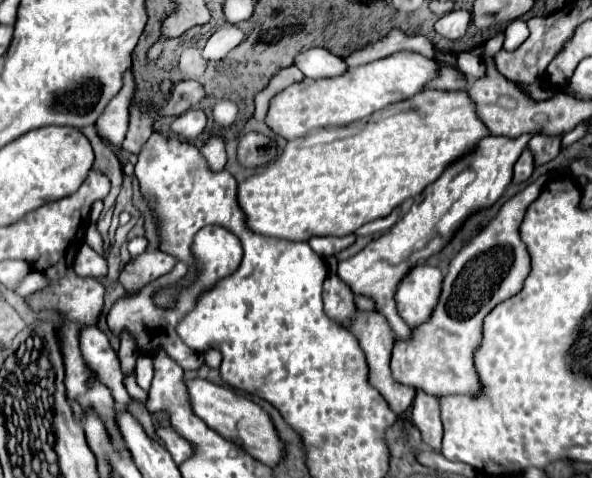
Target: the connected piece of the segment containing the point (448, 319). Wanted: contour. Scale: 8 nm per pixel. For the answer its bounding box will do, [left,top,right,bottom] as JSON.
[390,176,548,397]

